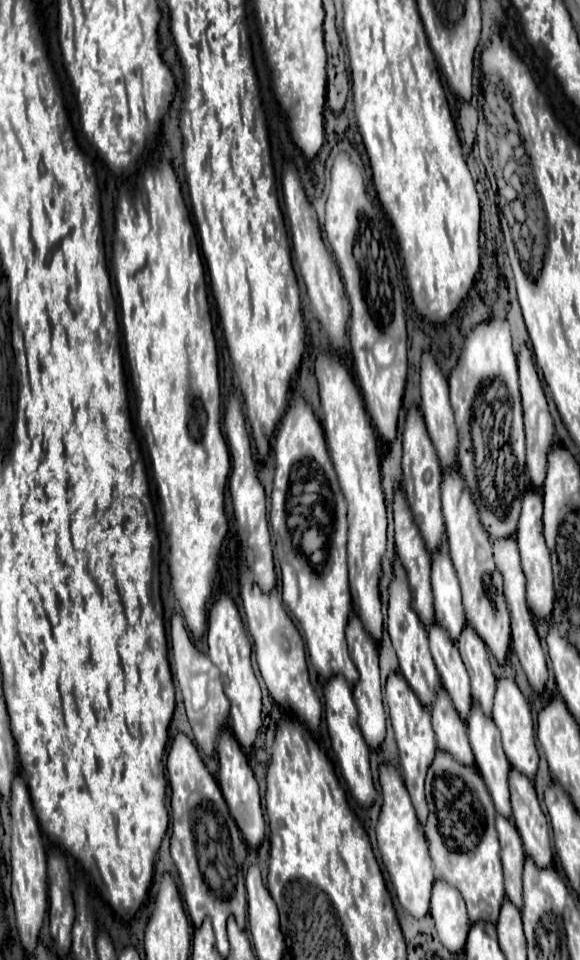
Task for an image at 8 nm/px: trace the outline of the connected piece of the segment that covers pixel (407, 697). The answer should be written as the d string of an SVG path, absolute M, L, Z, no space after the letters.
M394 671L386 681L386 701L388 701L388 709L390 709L390 719L392 719L396 743L398 743L400 767L402 767L412 803L416 807L418 819L422 823L424 815L428 815L428 805L426 805L426 799L424 799L424 777L426 777L426 771L428 771L428 767L434 759L434 753L436 753L436 735L432 731L430 713L420 703L420 699L416 699L416 695L408 687L408 683L404 683L404 677L400 675L400 671Z

